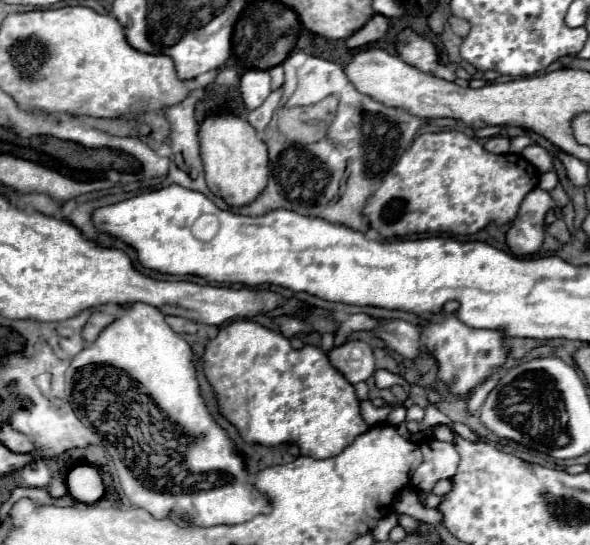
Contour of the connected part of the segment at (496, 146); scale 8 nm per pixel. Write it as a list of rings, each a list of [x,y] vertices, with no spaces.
[[[493,136],[493,138],[489,138],[487,142],[485,142],[485,146],[483,146],[487,152],[491,152],[491,154],[505,154],[505,150],[507,150],[507,138],[503,138],[503,136]]]

